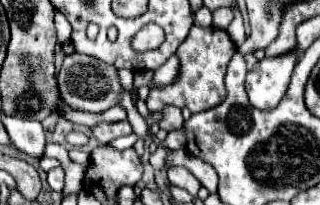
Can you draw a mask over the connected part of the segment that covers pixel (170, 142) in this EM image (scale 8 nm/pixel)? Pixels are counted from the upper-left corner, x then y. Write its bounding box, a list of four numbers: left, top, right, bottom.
[155,128,186,150]

